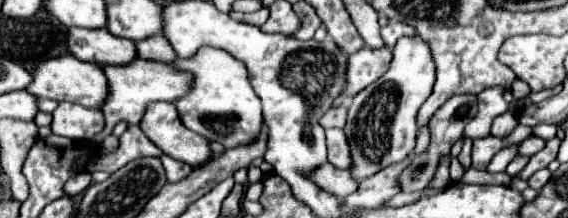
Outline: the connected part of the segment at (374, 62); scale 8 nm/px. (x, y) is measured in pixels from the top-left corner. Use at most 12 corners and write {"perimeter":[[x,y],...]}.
{"perimeter":[[364,47],[348,57],[346,85],[334,107],[374,83],[392,51]]}

